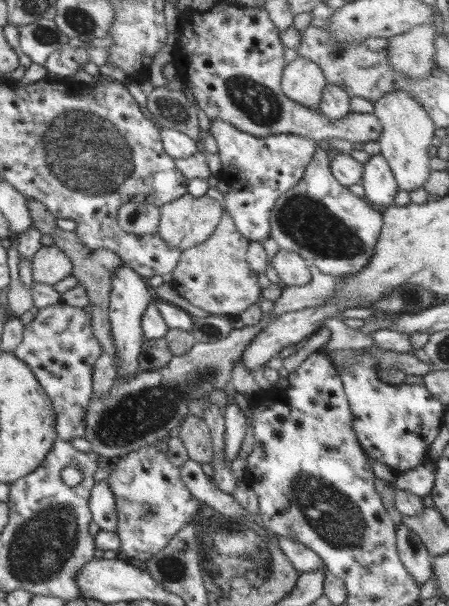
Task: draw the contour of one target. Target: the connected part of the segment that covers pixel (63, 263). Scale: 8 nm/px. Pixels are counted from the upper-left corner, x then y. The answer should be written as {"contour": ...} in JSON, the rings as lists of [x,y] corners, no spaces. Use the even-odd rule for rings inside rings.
{"contour":[[[55,244],[50,246],[41,245],[31,261],[33,284],[39,282],[55,285],[72,273],[73,264],[71,260]]]}

